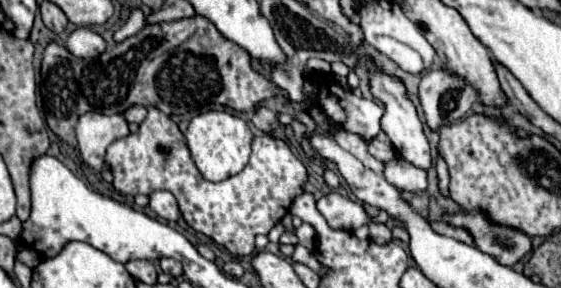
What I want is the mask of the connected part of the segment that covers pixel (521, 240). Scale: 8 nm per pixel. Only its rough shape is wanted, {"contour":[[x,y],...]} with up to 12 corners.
{"contour":[[443,213],[501,265],[515,265],[533,245],[519,229],[487,213]]}

